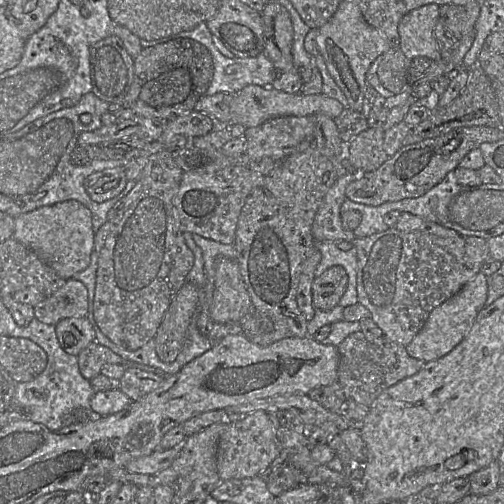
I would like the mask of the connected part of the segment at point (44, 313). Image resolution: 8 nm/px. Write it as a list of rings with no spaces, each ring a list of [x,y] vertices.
[[[71,278],[53,294],[34,306],[35,317],[45,324],[56,325],[65,318],[82,318],[88,313],[88,289]]]

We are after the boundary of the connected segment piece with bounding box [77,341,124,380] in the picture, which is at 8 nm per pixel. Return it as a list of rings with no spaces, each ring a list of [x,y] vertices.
[[[94,341],[78,354],[81,374],[88,380],[100,374],[106,364],[123,364],[124,360],[108,347]]]

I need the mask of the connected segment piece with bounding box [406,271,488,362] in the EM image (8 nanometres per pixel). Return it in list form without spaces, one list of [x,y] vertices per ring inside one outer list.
[[[481,271],[455,295],[432,310],[424,326],[406,346],[407,353],[418,360],[431,362],[448,354],[465,337],[487,299],[487,276]]]

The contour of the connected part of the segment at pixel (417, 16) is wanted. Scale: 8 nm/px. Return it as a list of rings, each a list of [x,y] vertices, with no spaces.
[[[436,4],[424,5],[401,19],[398,26],[399,47],[410,61],[416,57],[426,57],[432,61],[442,59],[435,39],[439,8]]]

